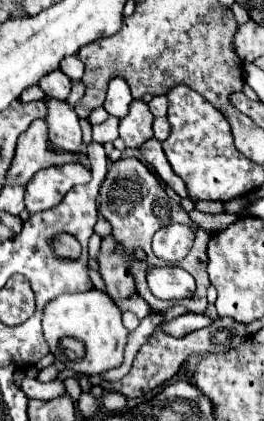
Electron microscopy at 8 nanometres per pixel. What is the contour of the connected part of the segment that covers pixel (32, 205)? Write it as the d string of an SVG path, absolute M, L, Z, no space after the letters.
M67 163L59 167L41 169L39 173L33 175L33 179L25 187L27 211L39 213L51 209L67 195L71 187L89 181L91 181L91 171L81 163Z

